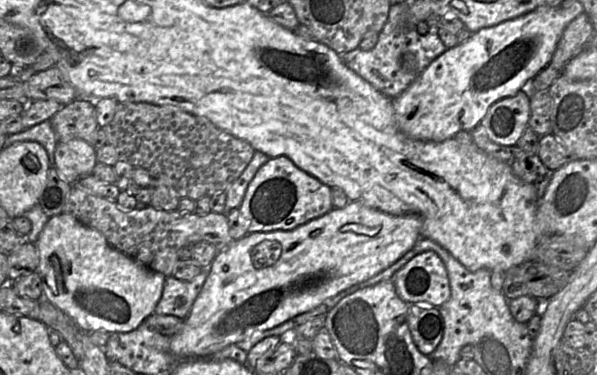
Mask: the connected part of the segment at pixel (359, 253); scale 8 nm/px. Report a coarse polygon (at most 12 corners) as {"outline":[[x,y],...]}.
{"outline":[[350,201],[220,249],[182,329],[202,359],[369,280],[417,214]]}

